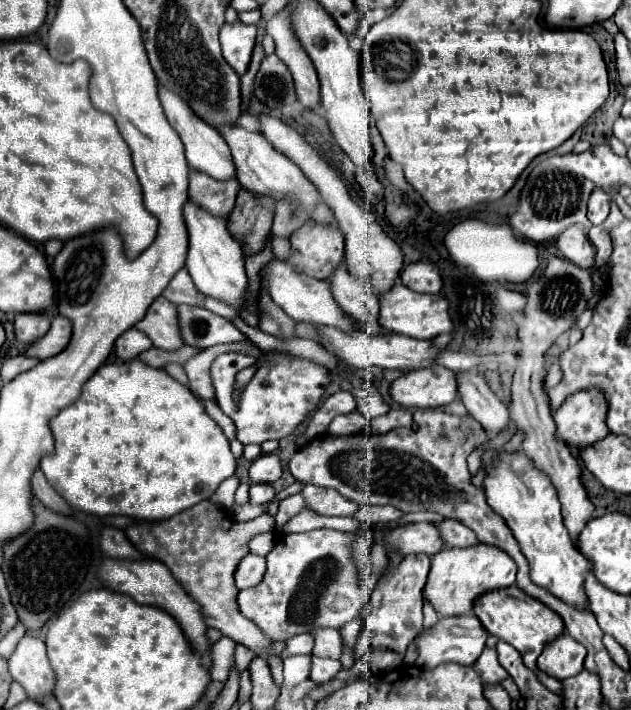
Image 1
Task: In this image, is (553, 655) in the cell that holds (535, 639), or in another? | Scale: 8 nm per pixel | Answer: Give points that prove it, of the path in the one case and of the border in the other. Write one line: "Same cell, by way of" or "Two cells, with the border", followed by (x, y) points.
Two cells, with the border (563, 682), (543, 673), (537, 667), (536, 662), (545, 650), (545, 647), (566, 632)

